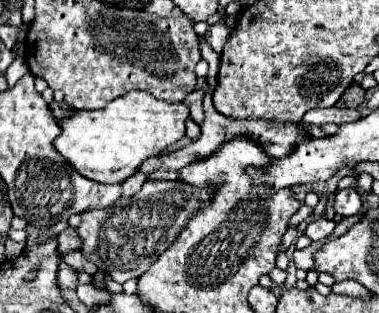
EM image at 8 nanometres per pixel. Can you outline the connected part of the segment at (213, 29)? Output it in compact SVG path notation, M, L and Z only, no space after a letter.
M221 19L219 23L211 25L211 27L209 27L209 31L207 31L203 37L205 37L205 41L213 47L213 51L221 53L221 51L223 51L225 41L229 39L229 29L225 27L225 23L223 22L223 19Z

